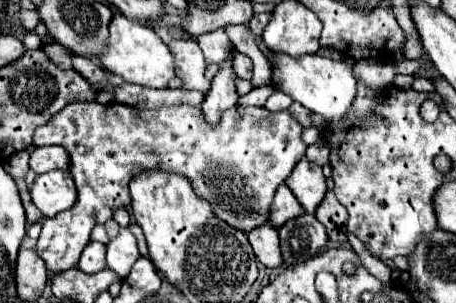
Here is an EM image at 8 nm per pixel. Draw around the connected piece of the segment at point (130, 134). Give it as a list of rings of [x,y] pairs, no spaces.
[[[75,101],[69,103],[63,111],[59,111],[49,123],[37,127],[33,133],[35,145],[61,145],[69,153],[69,171],[77,185],[77,203],[65,213],[59,213],[51,219],[43,221],[41,235],[35,243],[37,255],[45,261],[47,269],[53,273],[75,267],[81,251],[89,243],[91,229],[97,223],[105,223],[113,217],[119,207],[127,207],[131,203],[129,181],[135,179],[141,171],[159,169],[167,173],[177,173],[187,177],[193,183],[195,193],[209,201],[213,207],[213,215],[225,221],[227,225],[239,231],[253,231],[269,223],[269,207],[275,195],[275,189],[289,177],[295,163],[305,155],[307,145],[301,139],[303,127],[295,121],[289,111],[271,113],[265,107],[245,107],[235,105],[225,109],[217,125],[209,125],[205,121],[201,107],[177,105],[177,107],[161,107],[161,109],[137,109],[121,103],[101,105],[97,101]]]

